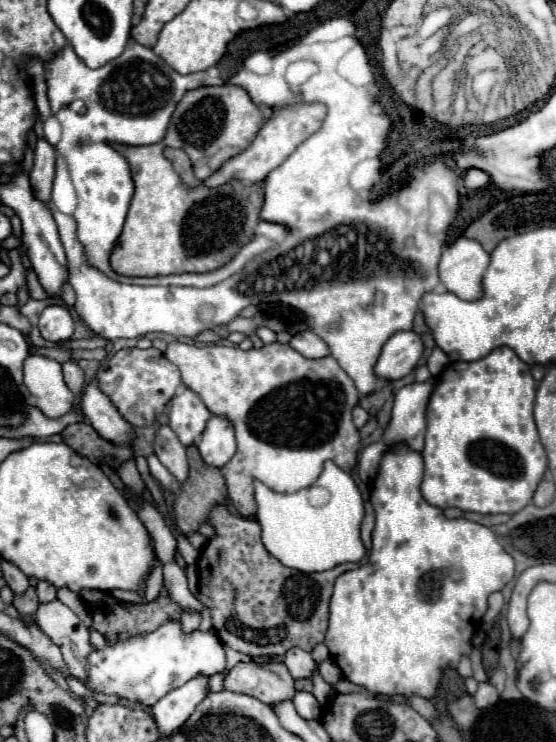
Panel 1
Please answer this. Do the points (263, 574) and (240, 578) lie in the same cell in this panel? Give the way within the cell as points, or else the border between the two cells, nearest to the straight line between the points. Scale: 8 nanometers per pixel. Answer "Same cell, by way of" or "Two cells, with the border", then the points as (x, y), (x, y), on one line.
Same cell, by way of (250, 576)

